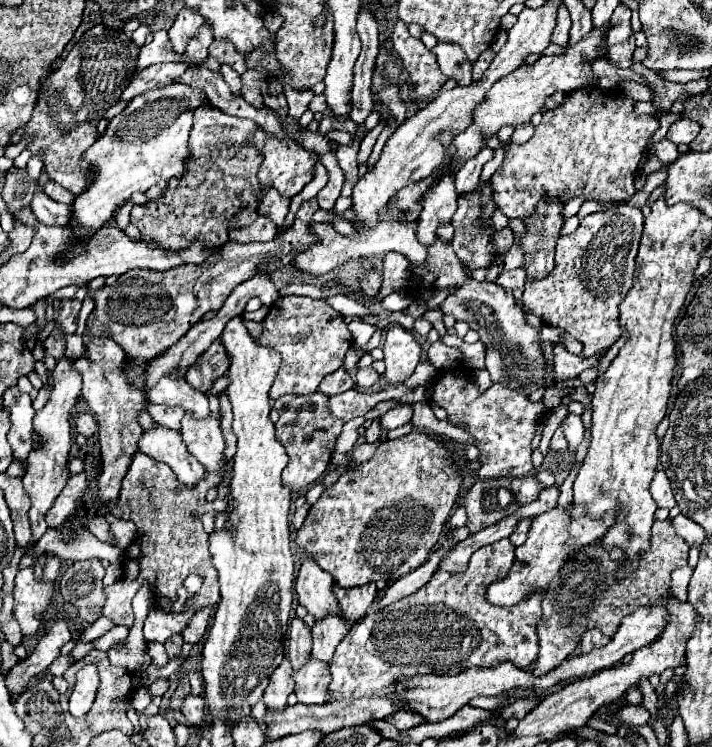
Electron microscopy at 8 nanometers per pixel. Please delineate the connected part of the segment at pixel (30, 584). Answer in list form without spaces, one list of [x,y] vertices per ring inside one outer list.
[[[54,554],[46,556],[44,576],[38,580],[34,576],[34,568],[22,568],[16,576],[14,588],[14,618],[20,624],[24,636],[34,636],[40,628],[38,614],[42,614],[54,594],[54,586],[58,582],[58,574],[62,568],[62,560]]]

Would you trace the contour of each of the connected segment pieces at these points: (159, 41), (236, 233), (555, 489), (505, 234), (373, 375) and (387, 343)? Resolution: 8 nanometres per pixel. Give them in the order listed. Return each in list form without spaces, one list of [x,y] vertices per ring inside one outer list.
[[[158,30],[154,32],[154,40],[144,44],[140,48],[138,54],[138,66],[136,66],[136,74],[142,72],[144,68],[148,68],[150,64],[156,62],[187,62],[184,54],[174,54],[170,48],[170,38],[166,36],[166,30]]]
[[[262,214],[256,218],[254,224],[242,228],[242,230],[230,230],[230,240],[234,242],[270,242],[278,234],[278,228],[270,218],[264,218]]]
[[[554,484],[550,488],[544,488],[540,492],[538,500],[532,502],[532,508],[536,508],[536,514],[540,514],[544,510],[550,510],[550,508],[554,508],[558,504],[558,496],[560,496],[560,486],[558,484]]]
[[[506,227],[494,234],[494,251],[497,256],[505,253],[514,243],[515,235],[513,231]]]
[[[370,366],[370,368],[358,368],[358,374],[356,374],[356,384],[358,388],[370,388],[374,386],[374,382],[380,378],[380,374]]]
[[[402,326],[388,328],[384,340],[384,378],[390,384],[402,384],[406,378],[410,378],[420,362],[420,356],[422,346],[412,332],[404,330]]]

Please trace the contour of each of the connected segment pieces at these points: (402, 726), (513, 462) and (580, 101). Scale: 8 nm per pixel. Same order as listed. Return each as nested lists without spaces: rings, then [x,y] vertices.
[[[398,710],[398,714],[390,714],[390,718],[386,718],[386,722],[394,724],[398,730],[410,730],[410,728],[422,724],[422,716],[412,714],[408,710]]]
[[[466,368],[446,372],[434,384],[432,400],[448,412],[448,422],[466,424],[466,430],[476,438],[476,448],[480,450],[480,468],[476,474],[480,478],[518,478],[534,468],[530,442],[536,432],[536,422],[544,414],[542,402],[532,404],[526,396],[502,384],[492,384],[492,388],[480,392]]]
[[[584,86],[572,90],[564,96],[564,102],[542,114],[534,136],[526,144],[508,144],[504,162],[490,178],[490,188],[494,190],[494,202],[508,218],[522,218],[534,212],[542,196],[560,198],[562,202],[582,196],[586,200],[600,202],[622,202],[634,196],[634,178],[642,154],[648,150],[654,132],[658,130],[658,120],[654,116],[642,116],[634,112],[636,100],[620,90],[602,90],[598,86]]]

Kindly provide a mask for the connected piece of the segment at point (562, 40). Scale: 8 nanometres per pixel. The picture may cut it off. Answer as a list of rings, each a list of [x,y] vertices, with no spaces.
[[[562,4],[560,10],[558,10],[558,24],[552,32],[552,44],[558,44],[558,46],[568,46],[568,32],[570,32],[570,14],[568,14],[568,8]]]

